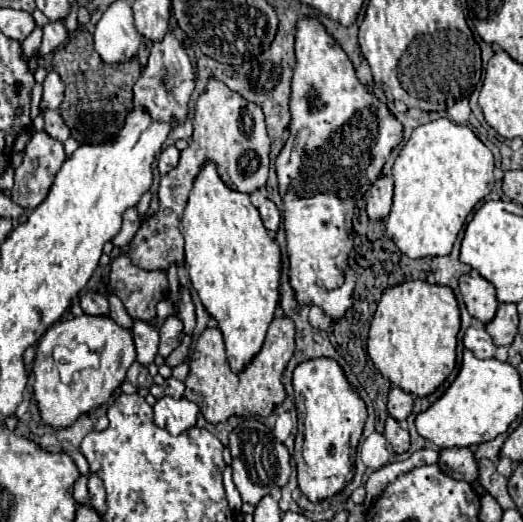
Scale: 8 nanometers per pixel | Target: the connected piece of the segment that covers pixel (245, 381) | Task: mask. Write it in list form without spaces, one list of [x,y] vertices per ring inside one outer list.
[[[277,316],[269,324],[263,348],[253,356],[253,360],[235,374],[225,358],[225,344],[219,328],[207,328],[197,344],[189,362],[189,376],[185,380],[185,398],[201,406],[201,414],[207,422],[225,422],[231,414],[239,416],[269,416],[277,404],[285,400],[285,388],[281,384],[283,370],[295,350],[295,324],[287,316]]]

